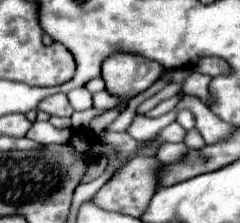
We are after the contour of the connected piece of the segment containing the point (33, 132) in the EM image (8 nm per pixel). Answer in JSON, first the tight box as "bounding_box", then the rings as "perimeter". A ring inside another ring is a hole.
{"bounding_box":[27,121,71,145],"perimeter":[[[35,121],[33,127],[29,129],[27,137],[41,143],[41,145],[49,145],[49,143],[65,143],[71,137],[71,129],[55,129],[49,121]]]}

